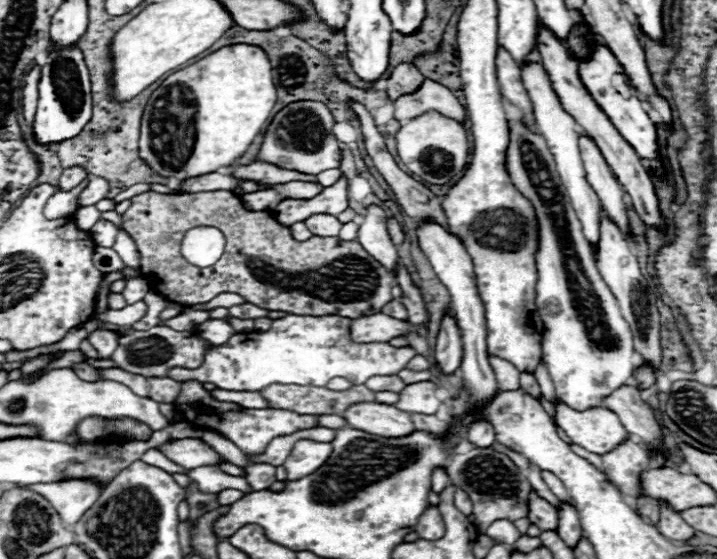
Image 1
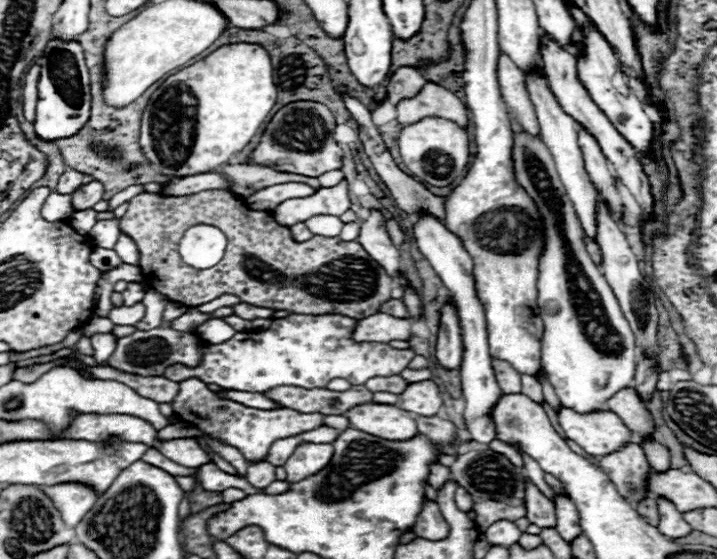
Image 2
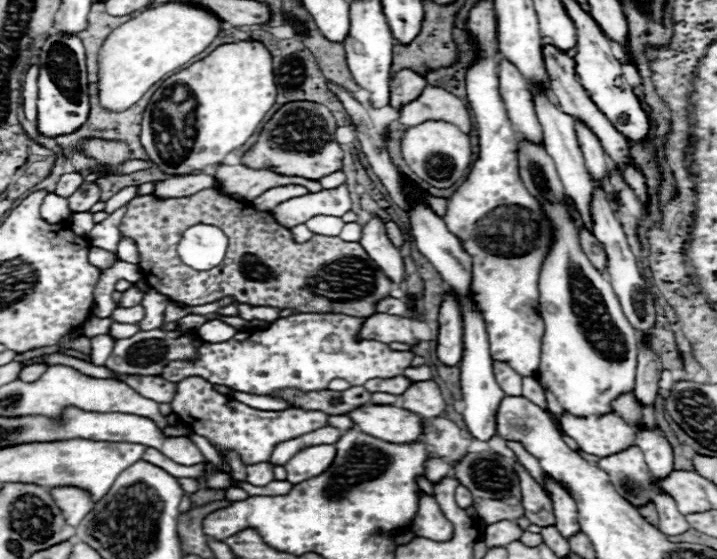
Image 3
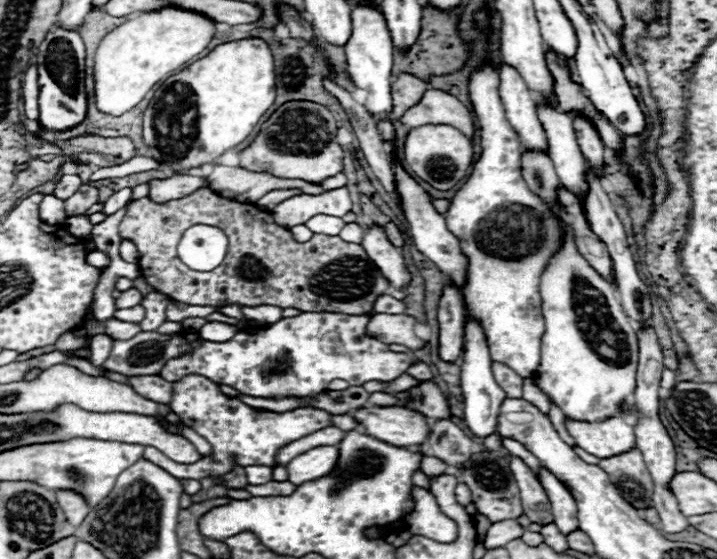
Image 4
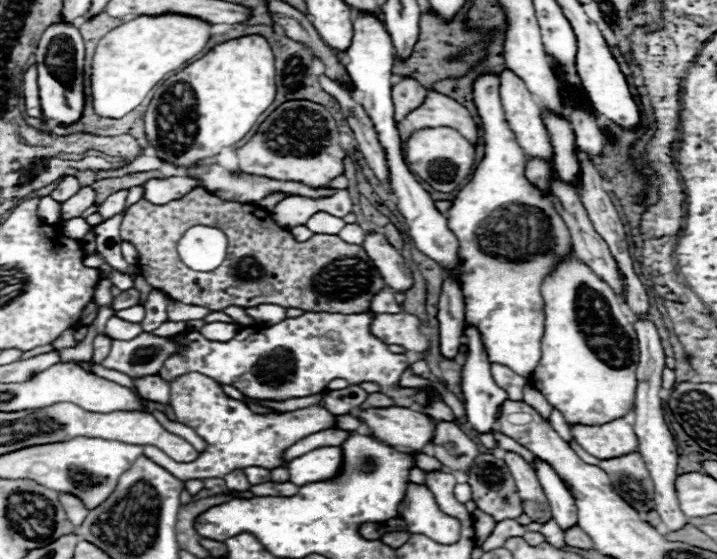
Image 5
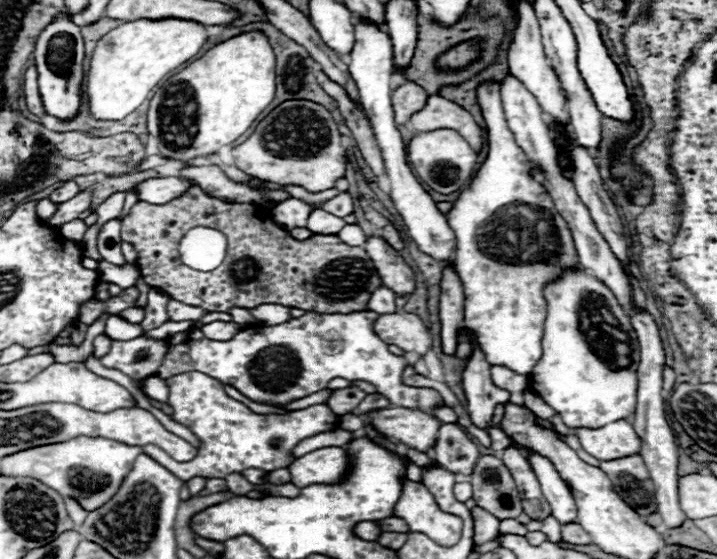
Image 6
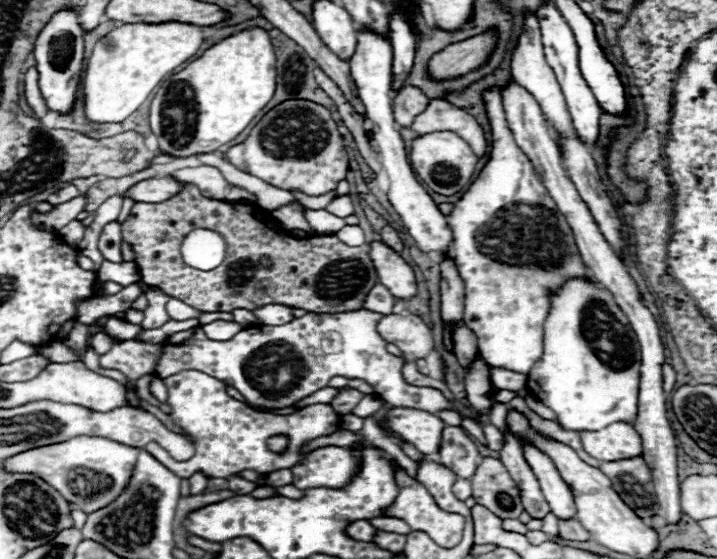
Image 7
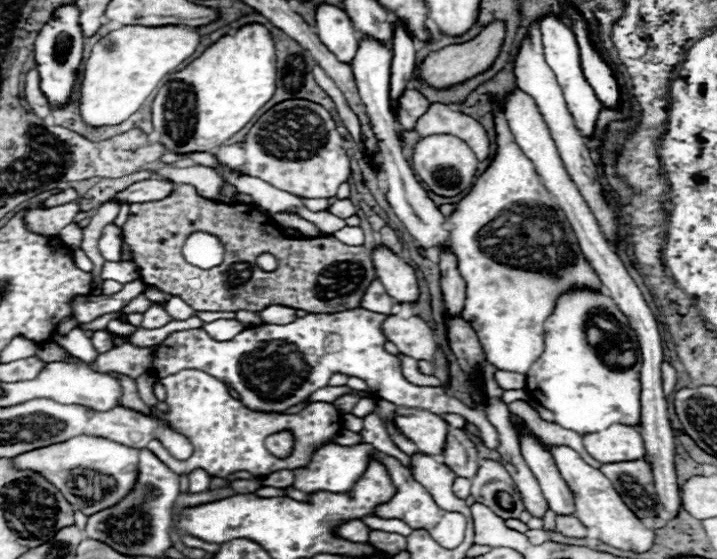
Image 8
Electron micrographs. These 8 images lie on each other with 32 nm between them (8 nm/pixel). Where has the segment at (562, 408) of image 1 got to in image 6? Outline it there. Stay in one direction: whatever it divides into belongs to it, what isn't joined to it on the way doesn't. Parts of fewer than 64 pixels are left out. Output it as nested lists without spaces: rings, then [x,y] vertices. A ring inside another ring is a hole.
[[[626,420],[606,424],[596,430],[574,430],[582,448],[598,460],[616,460],[640,452],[640,438]]]

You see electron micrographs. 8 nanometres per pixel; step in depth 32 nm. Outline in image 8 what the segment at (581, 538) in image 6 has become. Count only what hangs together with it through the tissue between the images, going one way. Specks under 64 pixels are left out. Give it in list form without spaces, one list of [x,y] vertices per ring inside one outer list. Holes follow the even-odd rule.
[[[576,514],[556,516],[556,530],[566,536],[576,536],[576,538],[586,536],[586,526],[576,518]]]

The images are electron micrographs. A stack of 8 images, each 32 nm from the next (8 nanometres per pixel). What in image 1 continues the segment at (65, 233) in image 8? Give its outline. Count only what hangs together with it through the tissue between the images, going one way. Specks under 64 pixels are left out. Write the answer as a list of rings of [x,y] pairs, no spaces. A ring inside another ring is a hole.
[[[92,206],[92,208],[78,208],[74,214],[72,214],[72,218],[74,218],[74,222],[76,222],[76,226],[82,230],[82,232],[88,232],[94,224],[96,224],[96,220],[100,218],[100,212]]]

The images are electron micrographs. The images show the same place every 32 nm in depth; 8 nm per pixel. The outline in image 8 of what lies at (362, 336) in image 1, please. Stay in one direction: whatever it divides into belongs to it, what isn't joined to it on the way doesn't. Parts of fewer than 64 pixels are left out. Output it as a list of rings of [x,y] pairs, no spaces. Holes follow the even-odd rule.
[[[388,316],[382,324],[382,332],[386,340],[398,346],[398,350],[416,360],[430,360],[436,354],[434,330],[418,316],[400,318]]]

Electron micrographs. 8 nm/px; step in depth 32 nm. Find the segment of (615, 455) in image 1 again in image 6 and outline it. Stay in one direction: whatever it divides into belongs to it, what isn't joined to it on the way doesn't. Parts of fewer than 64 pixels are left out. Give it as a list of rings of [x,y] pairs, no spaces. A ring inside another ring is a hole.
[[[642,456],[600,462],[600,470],[612,480],[614,490],[632,510],[640,516],[650,516],[656,512],[658,506],[654,498],[654,484]]]

